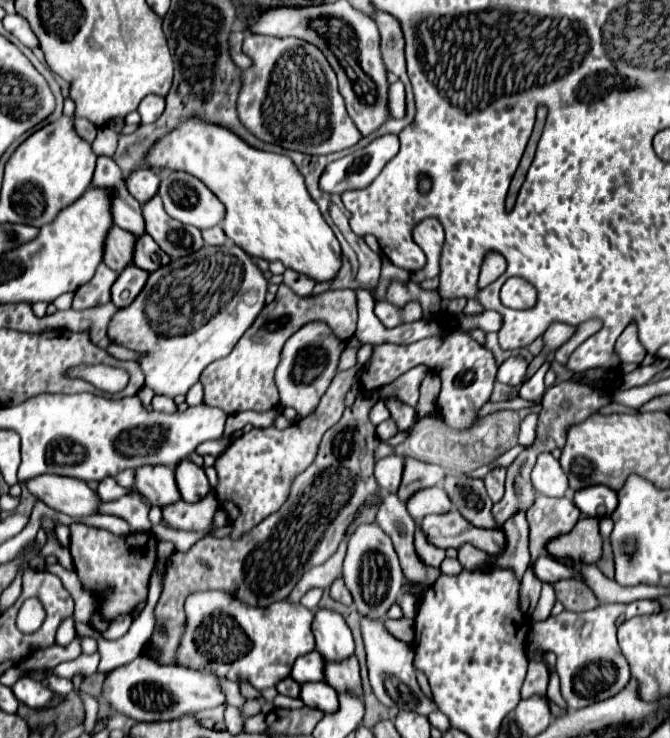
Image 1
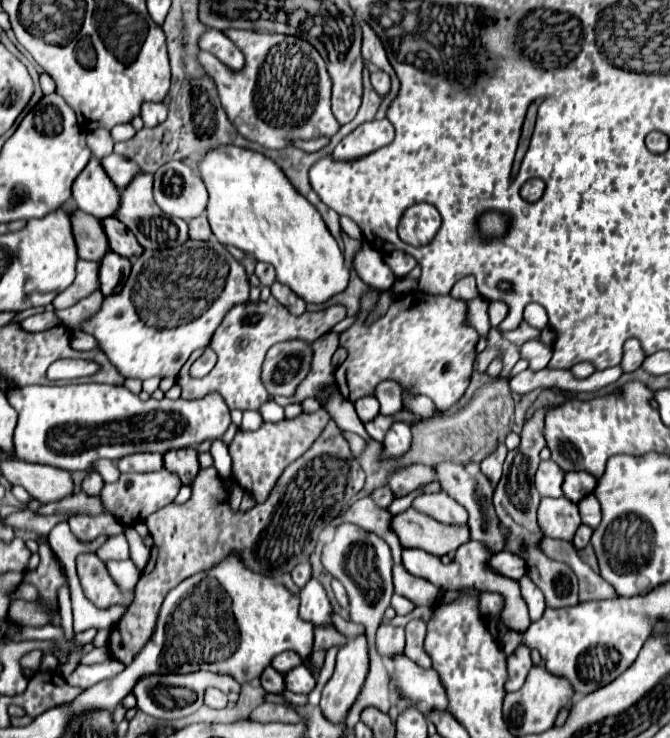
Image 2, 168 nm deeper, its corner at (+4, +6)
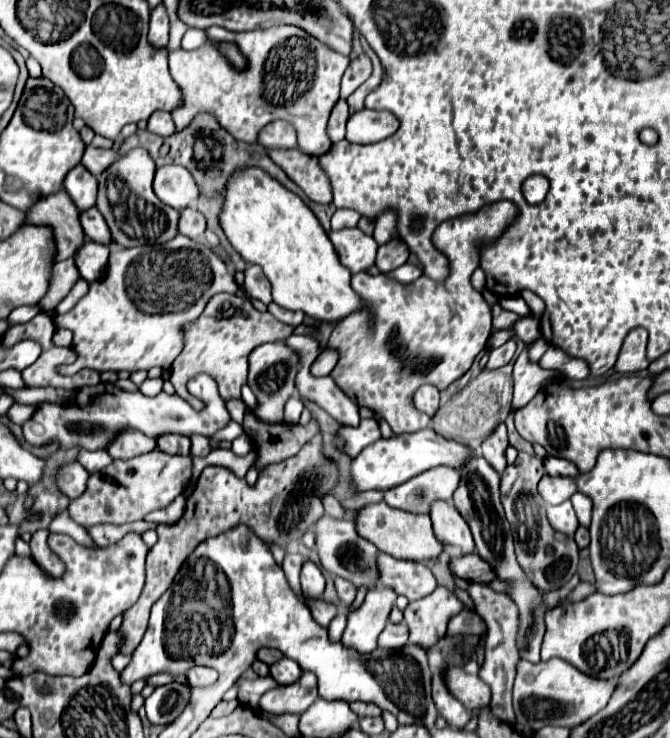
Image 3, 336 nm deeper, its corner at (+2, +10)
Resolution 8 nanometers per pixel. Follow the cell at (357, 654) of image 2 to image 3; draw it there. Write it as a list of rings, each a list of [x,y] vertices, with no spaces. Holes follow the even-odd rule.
[[[380,586],[366,594],[364,604],[348,616],[342,644],[358,654],[370,654],[378,646],[378,636],[388,622],[388,614],[396,602],[396,592]]]

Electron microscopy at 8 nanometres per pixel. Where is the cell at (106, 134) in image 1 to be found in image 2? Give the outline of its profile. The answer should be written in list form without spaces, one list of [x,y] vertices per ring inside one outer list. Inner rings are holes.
[[[98,128],[98,130],[90,132],[90,134],[86,136],[86,142],[88,142],[88,148],[92,150],[92,154],[94,154],[96,158],[108,156],[108,154],[112,152],[112,146],[114,146],[114,140],[112,140],[110,132],[104,130],[104,128]]]

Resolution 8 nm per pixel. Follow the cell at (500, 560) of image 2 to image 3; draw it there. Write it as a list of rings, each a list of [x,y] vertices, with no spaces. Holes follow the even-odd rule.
[[[476,552],[454,558],[450,562],[450,570],[468,582],[492,582],[498,578],[492,566],[486,560],[482,560]]]

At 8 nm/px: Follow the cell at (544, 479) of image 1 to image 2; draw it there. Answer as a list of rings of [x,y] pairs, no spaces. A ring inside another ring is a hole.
[[[552,460],[540,462],[540,468],[536,472],[536,490],[540,492],[540,496],[560,498],[562,480],[564,480],[564,472],[560,470],[560,466],[556,466],[556,462]]]

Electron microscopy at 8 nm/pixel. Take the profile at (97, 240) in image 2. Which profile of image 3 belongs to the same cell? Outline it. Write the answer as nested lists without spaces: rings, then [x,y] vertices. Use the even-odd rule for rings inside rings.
[[[66,190],[52,194],[50,198],[42,198],[42,202],[30,210],[28,222],[52,226],[58,242],[58,260],[72,258],[86,244],[86,234],[80,226],[80,212]]]

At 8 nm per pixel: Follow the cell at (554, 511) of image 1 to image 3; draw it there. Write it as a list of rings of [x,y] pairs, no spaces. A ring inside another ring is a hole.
[[[568,500],[558,506],[546,506],[546,514],[548,514],[548,520],[556,532],[574,536],[574,532],[578,528],[578,518],[576,518],[576,512]]]

